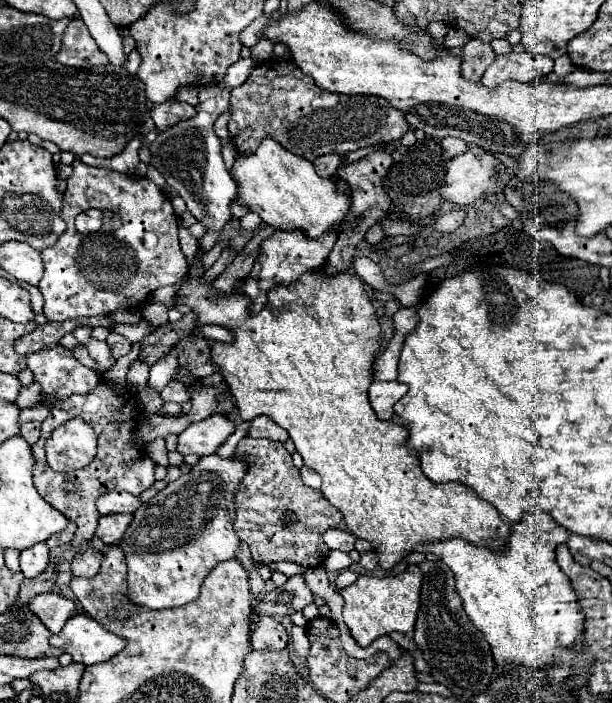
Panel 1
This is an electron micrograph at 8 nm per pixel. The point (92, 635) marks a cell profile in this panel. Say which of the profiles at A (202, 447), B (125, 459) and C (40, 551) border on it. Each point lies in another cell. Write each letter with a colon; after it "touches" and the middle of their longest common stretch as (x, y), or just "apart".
A: apart
B: apart
C: apart

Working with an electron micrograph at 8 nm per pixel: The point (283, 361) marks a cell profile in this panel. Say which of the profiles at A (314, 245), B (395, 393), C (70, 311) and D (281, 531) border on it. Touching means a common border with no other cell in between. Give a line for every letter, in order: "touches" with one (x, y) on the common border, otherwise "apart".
A: touches (270, 289)
B: touches (372, 407)
C: touches (186, 272)
D: touches (332, 504)

